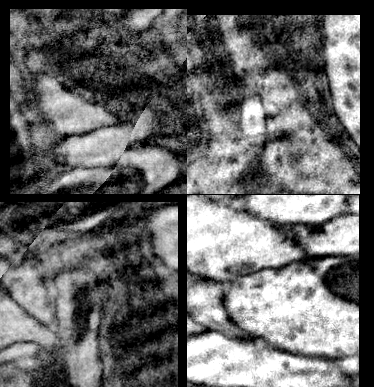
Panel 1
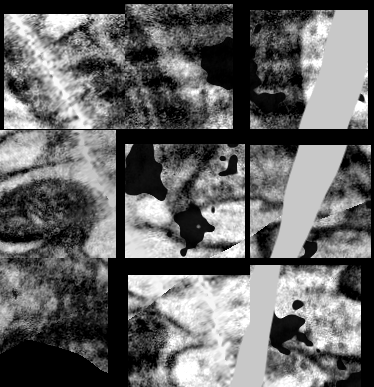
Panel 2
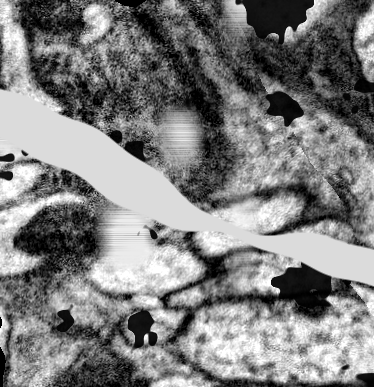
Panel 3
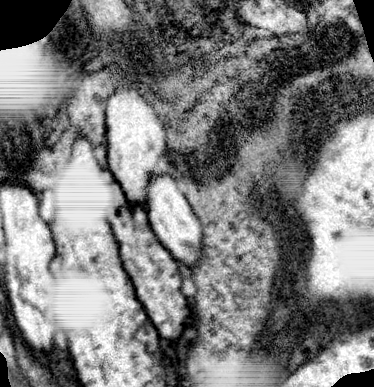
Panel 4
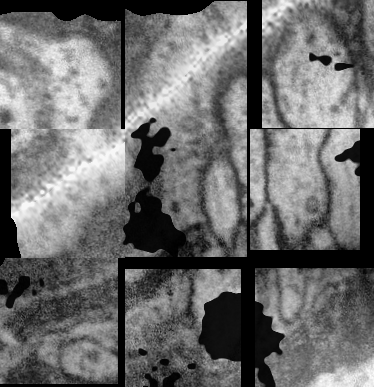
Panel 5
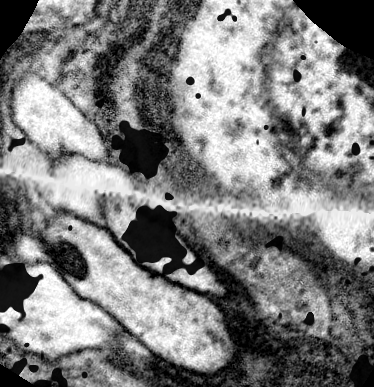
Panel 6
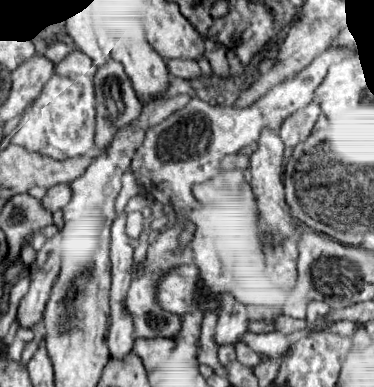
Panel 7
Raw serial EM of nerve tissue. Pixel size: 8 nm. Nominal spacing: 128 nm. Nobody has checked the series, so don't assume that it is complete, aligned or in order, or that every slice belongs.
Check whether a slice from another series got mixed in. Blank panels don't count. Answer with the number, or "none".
7

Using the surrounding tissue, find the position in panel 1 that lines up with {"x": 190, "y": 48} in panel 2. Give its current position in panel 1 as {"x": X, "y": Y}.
{"x": 230, "y": 53}

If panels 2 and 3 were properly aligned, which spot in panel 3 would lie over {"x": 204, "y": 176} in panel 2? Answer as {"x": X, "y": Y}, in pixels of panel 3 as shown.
{"x": 259, "y": 168}

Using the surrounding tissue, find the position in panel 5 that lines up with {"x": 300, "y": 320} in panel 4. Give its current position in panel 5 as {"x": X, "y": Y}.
{"x": 92, "y": 65}

